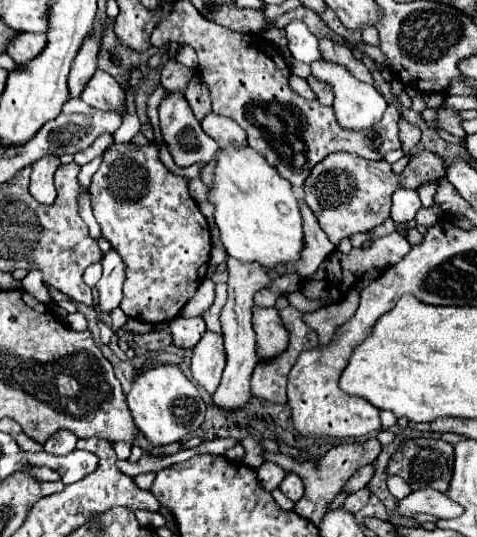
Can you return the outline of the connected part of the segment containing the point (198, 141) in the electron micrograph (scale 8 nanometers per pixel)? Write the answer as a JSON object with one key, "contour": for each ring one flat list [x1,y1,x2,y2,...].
{"contour":[[173,92,173,94,167,94,161,104,159,104,159,124,161,124,161,134,163,134,163,140,167,142,167,148,175,160,177,166,181,168,187,168,195,162,209,162,219,146,217,142,213,142,203,130,201,130,201,124,195,120,183,92]]}

